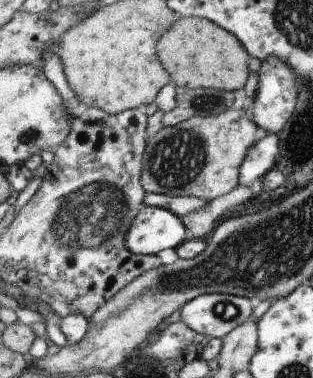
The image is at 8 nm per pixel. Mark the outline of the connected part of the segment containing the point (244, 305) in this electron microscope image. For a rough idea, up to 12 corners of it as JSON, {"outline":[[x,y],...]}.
{"outline":[[208,293],[180,310],[207,338],[223,338],[251,318],[255,302]]}

